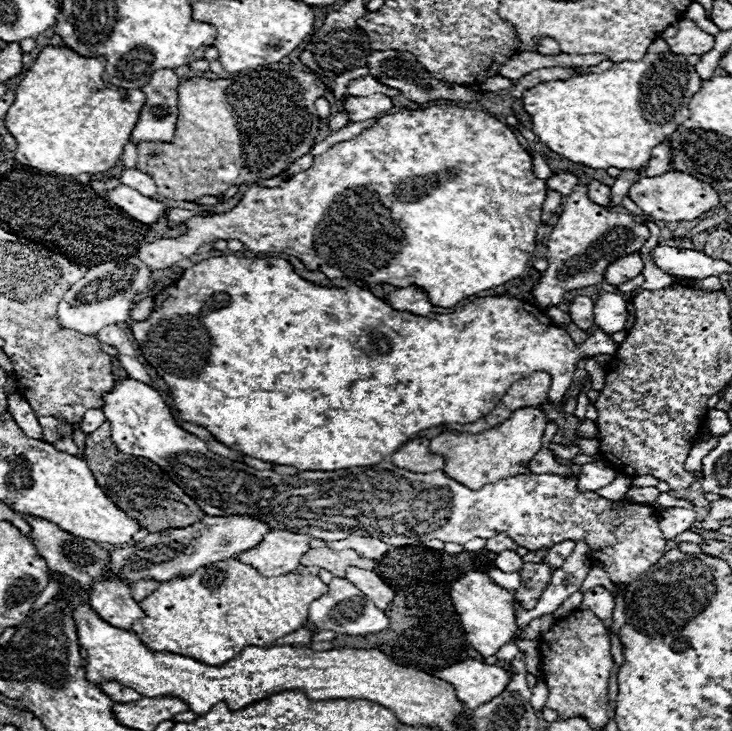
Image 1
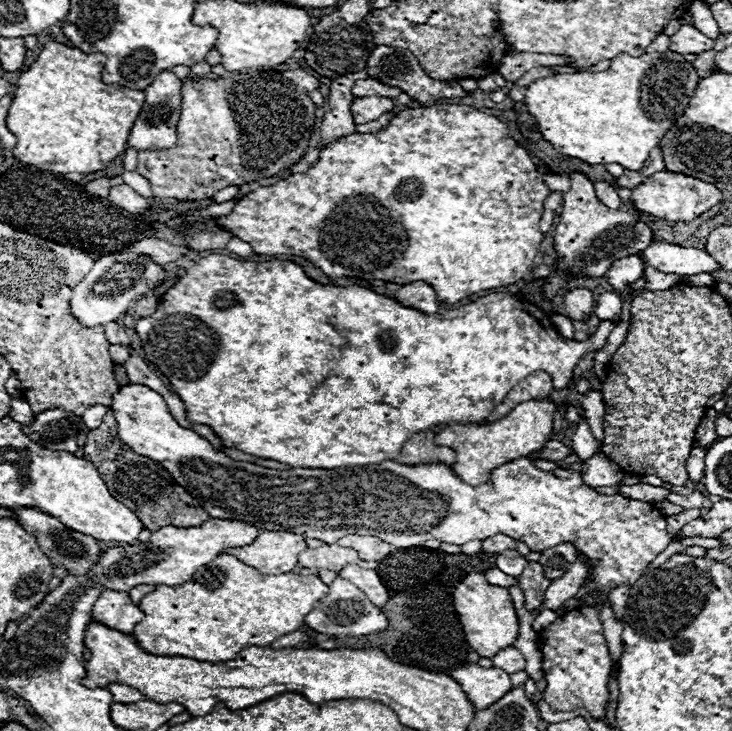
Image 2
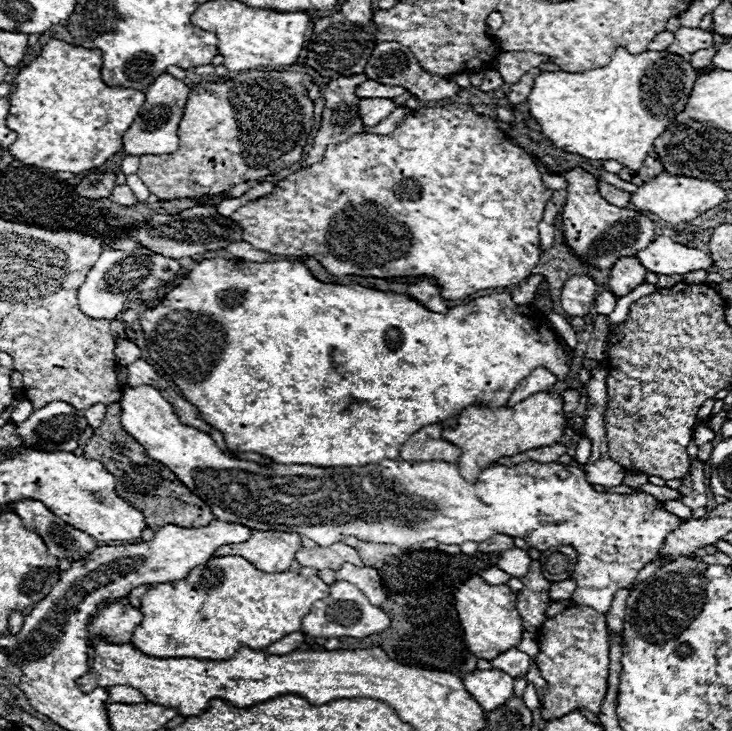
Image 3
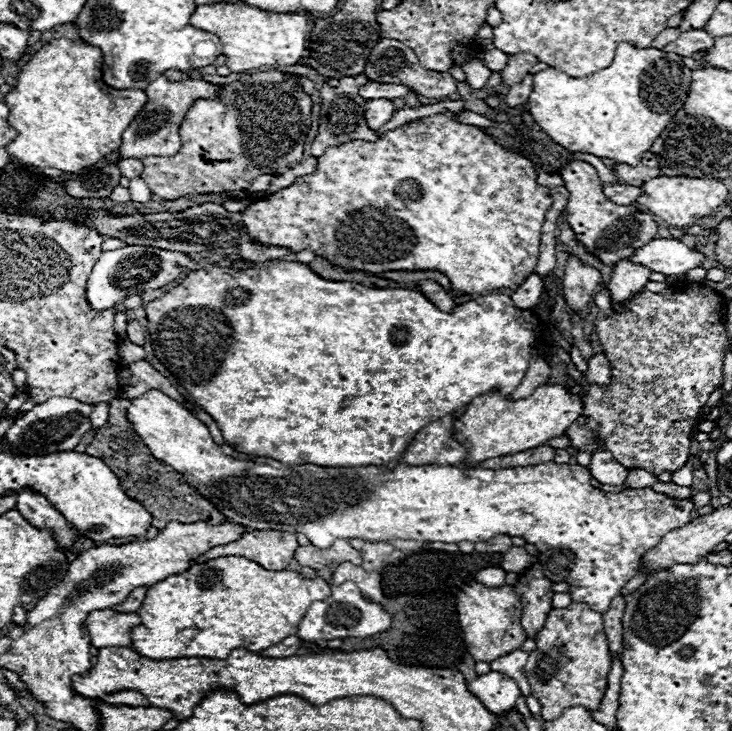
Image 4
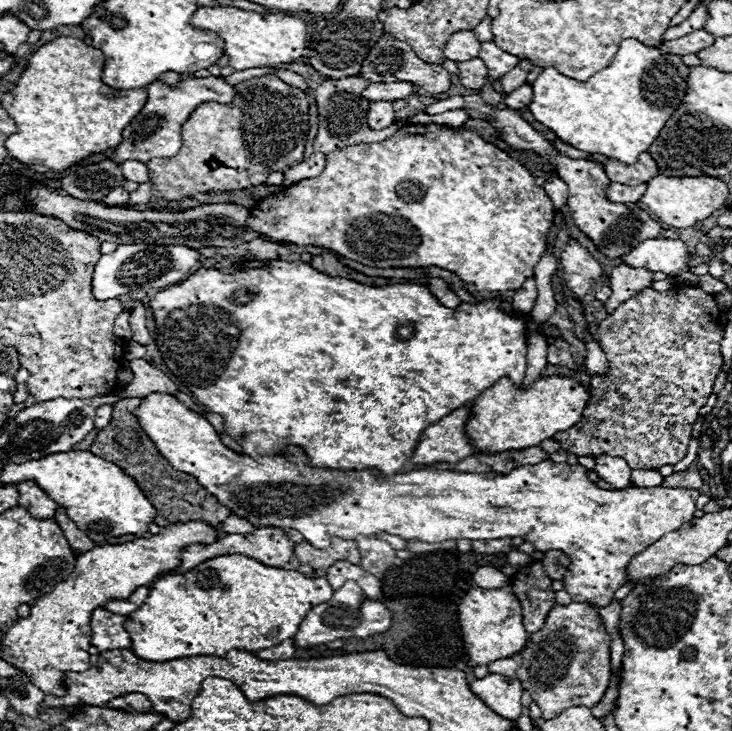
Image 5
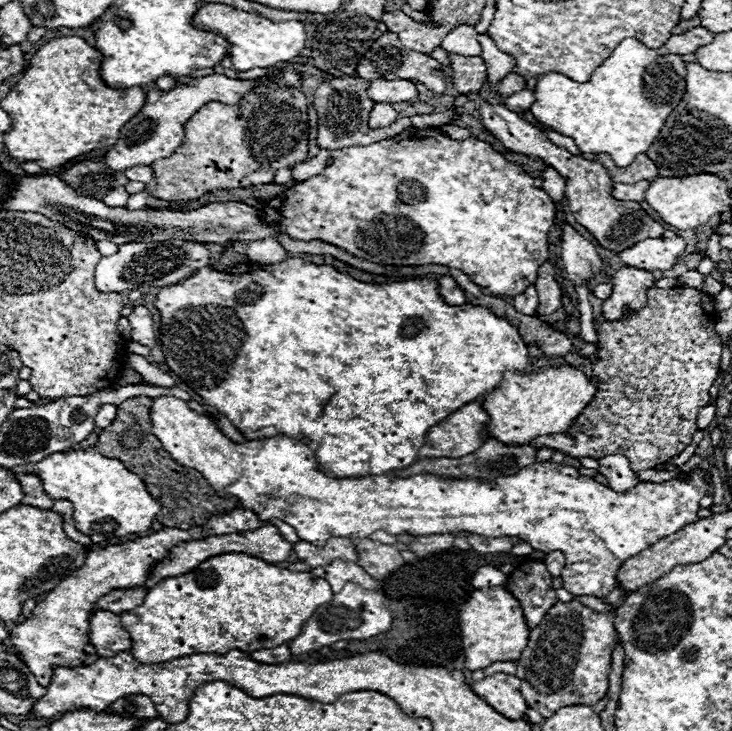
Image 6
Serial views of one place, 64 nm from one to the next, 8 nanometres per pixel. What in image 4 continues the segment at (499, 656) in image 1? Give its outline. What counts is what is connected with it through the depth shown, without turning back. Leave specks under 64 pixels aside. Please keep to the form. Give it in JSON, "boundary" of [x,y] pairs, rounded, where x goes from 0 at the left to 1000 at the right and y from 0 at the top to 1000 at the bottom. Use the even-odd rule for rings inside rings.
{"boundary":[[[702,889],[702,892],[697,892],[691,897],[683,897],[675,906],[669,906],[669,914],[680,917],[683,922],[697,925],[699,930],[705,930],[710,944],[713,944],[713,952],[721,955],[724,952],[724,938],[721,938],[721,930],[716,927],[716,919],[713,919],[716,908],[719,908],[719,892]]]}

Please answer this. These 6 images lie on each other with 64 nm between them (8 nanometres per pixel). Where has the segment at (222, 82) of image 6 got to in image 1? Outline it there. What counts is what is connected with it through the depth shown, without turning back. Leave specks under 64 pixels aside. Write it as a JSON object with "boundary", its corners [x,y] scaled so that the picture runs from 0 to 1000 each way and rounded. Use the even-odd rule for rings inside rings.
{"boundary":[[[216,96],[202,118],[194,120],[199,129],[197,150],[191,150],[191,167],[180,178],[178,194],[235,194],[243,161],[243,123],[246,107],[238,96]]]}

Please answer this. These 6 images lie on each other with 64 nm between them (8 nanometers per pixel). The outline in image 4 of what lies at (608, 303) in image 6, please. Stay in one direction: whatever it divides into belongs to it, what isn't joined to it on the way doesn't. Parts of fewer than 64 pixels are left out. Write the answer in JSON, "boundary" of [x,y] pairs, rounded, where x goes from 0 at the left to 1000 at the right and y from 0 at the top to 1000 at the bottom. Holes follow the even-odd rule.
{"boundary":[[[861,356],[842,358],[842,364],[833,375],[833,386],[831,386],[836,416],[847,416],[847,413],[863,408],[885,386],[888,386],[888,369],[880,369],[880,364],[869,364]]]}

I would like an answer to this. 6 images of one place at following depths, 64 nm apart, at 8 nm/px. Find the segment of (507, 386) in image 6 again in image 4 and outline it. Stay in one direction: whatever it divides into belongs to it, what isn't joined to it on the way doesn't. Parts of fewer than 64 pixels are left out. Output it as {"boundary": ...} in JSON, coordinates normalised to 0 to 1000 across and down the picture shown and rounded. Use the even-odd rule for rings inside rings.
{"boundary":[[[768,525],[735,528],[721,544],[710,547],[699,547],[697,542],[686,542],[680,534],[672,534],[672,539],[658,539],[634,558],[634,566],[620,580],[620,591],[628,607],[639,613],[639,627],[634,632],[653,635],[667,627],[732,613],[751,599],[768,596],[773,585],[795,569],[795,558],[795,544],[779,539]]]}

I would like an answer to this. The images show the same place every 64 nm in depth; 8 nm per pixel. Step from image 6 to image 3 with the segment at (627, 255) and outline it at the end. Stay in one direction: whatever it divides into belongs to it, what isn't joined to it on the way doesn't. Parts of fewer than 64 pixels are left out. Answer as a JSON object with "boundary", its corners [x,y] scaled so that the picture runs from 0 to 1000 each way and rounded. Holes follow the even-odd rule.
{"boundary":[[[899,323],[891,328],[880,342],[869,345],[869,353],[883,369],[904,378],[932,378],[945,369],[964,369],[973,361],[973,353],[959,342],[926,334],[913,323]]]}

